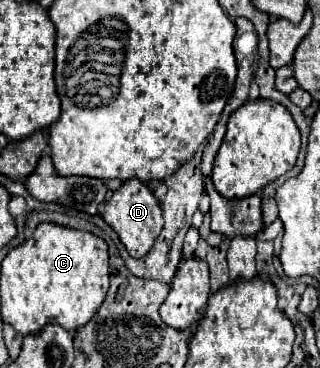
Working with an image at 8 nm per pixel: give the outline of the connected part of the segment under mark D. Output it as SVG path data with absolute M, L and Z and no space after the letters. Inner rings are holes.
M128 179L122 183L122 187L118 191L112 193L110 201L104 207L102 213L104 221L118 233L120 241L124 243L124 247L128 249L128 253L132 257L142 257L150 251L150 247L154 245L156 237L162 231L162 209L160 209L160 201L154 197L154 193L138 179Z

